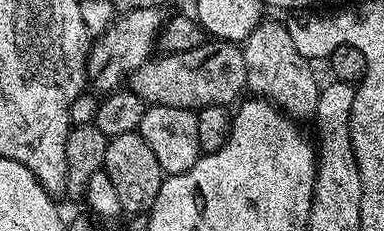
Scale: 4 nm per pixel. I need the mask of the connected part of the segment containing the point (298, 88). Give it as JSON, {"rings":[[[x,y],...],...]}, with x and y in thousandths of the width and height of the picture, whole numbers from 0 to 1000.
{"rings":[[[732,87],[674,95],[643,173],[628,195],[638,238],[638,307],[643,312],[643,385],[667,424],[703,437],[727,459],[734,485],[760,515],[807,511],[826,463],[836,351],[820,338],[810,303],[813,268],[773,203],[763,203],[763,169],[753,169],[753,134]]]}

